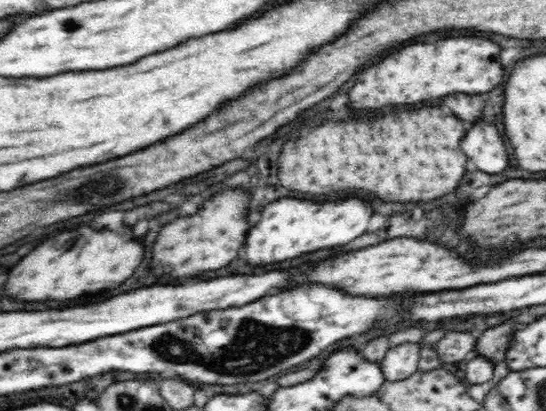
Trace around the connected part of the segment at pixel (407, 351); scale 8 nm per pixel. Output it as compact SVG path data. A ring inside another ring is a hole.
M404 343L389 348L379 361L385 380L401 381L417 371L420 360L419 343Z

